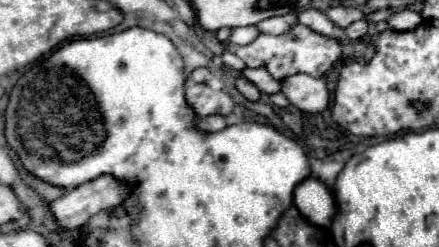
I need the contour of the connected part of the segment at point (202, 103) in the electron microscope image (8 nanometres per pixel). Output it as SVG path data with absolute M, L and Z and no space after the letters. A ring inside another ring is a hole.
M188 82L186 102L198 116L212 116L212 114L228 116L234 110L234 100L226 92L212 90L206 84Z

